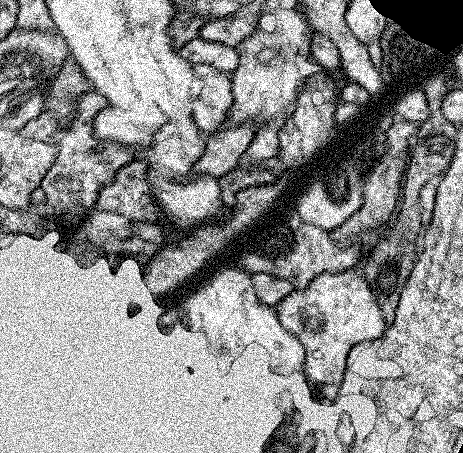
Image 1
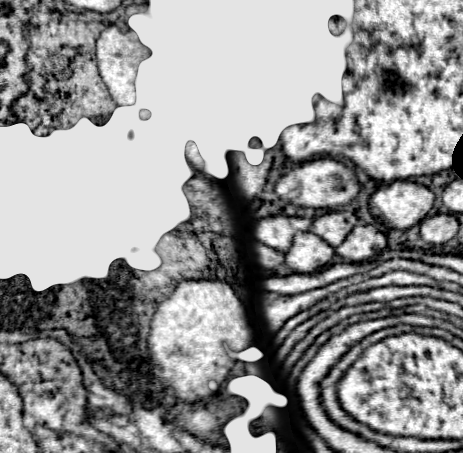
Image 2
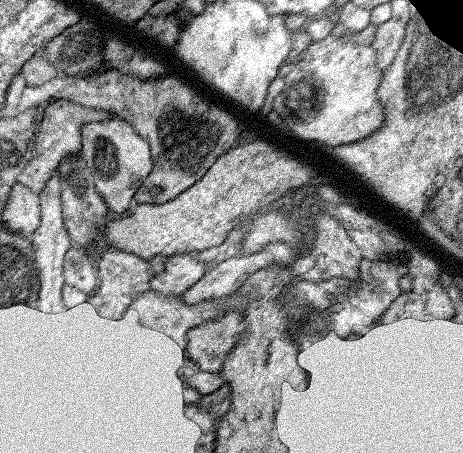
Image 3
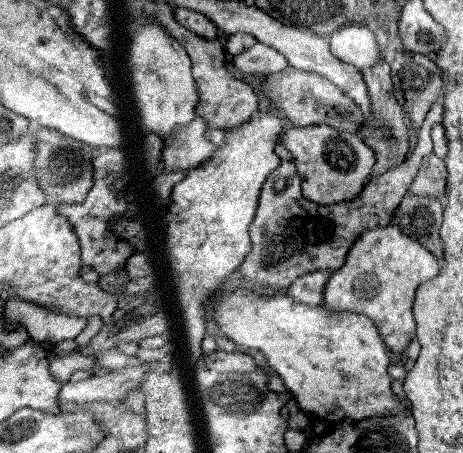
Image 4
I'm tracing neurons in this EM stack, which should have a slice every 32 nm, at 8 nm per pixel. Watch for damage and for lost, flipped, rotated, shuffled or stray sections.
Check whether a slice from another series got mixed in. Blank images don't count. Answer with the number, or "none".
2

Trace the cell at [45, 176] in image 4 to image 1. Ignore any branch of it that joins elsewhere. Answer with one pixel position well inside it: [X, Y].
[69, 85]

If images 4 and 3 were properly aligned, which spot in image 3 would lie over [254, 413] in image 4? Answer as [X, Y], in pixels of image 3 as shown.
[316, 74]

